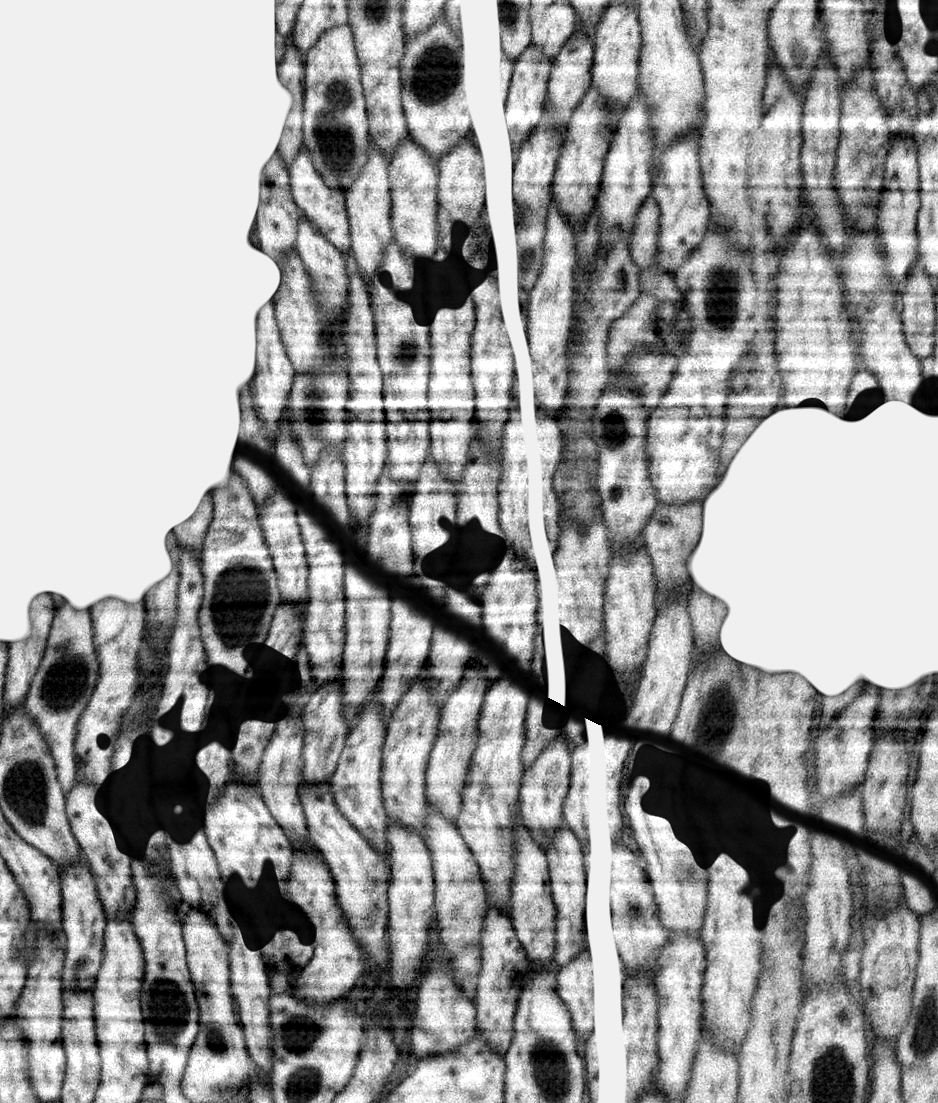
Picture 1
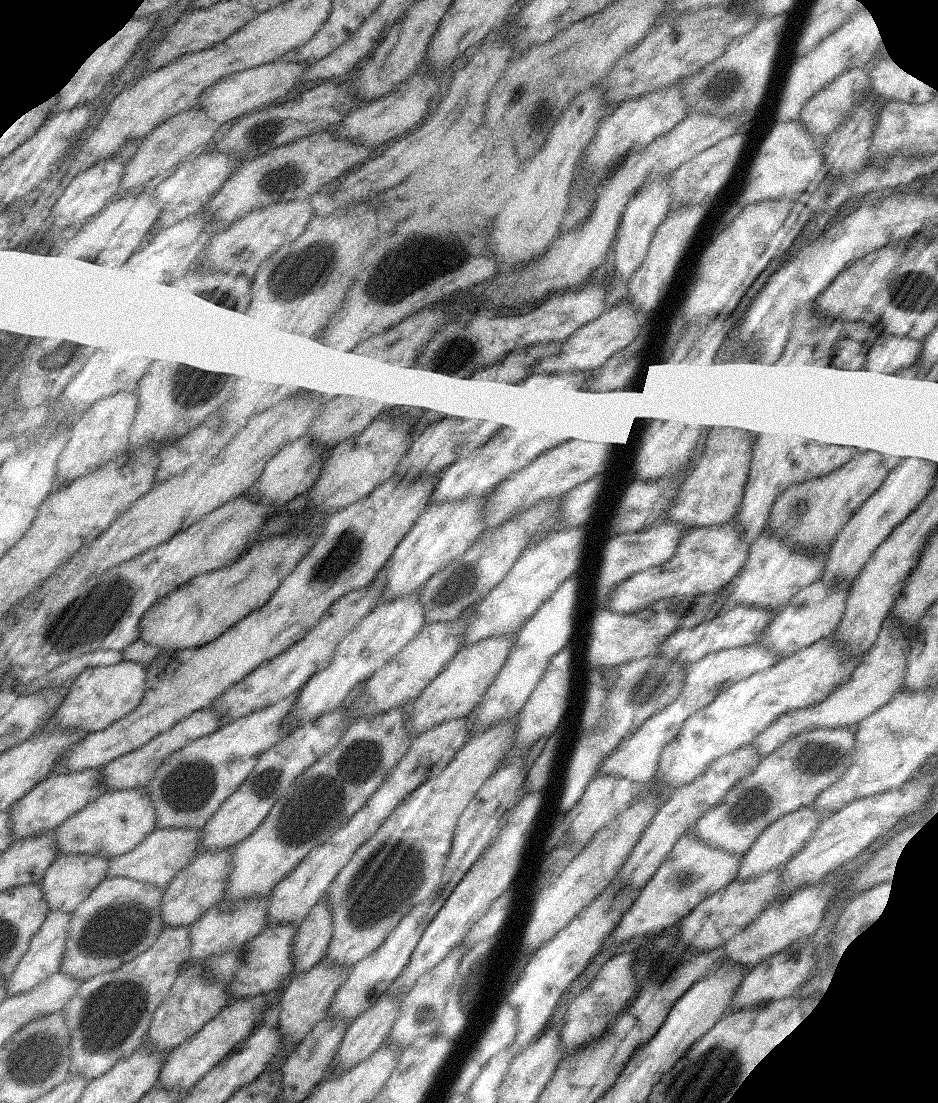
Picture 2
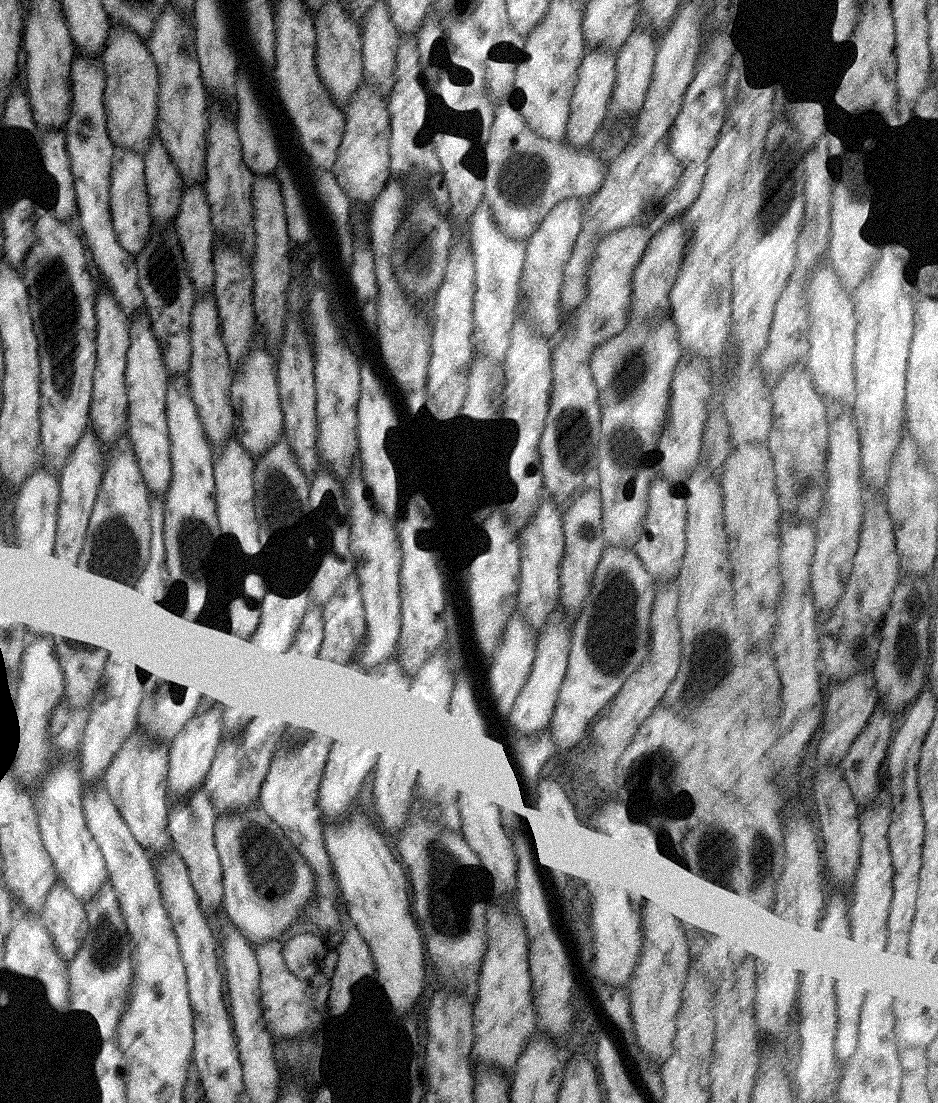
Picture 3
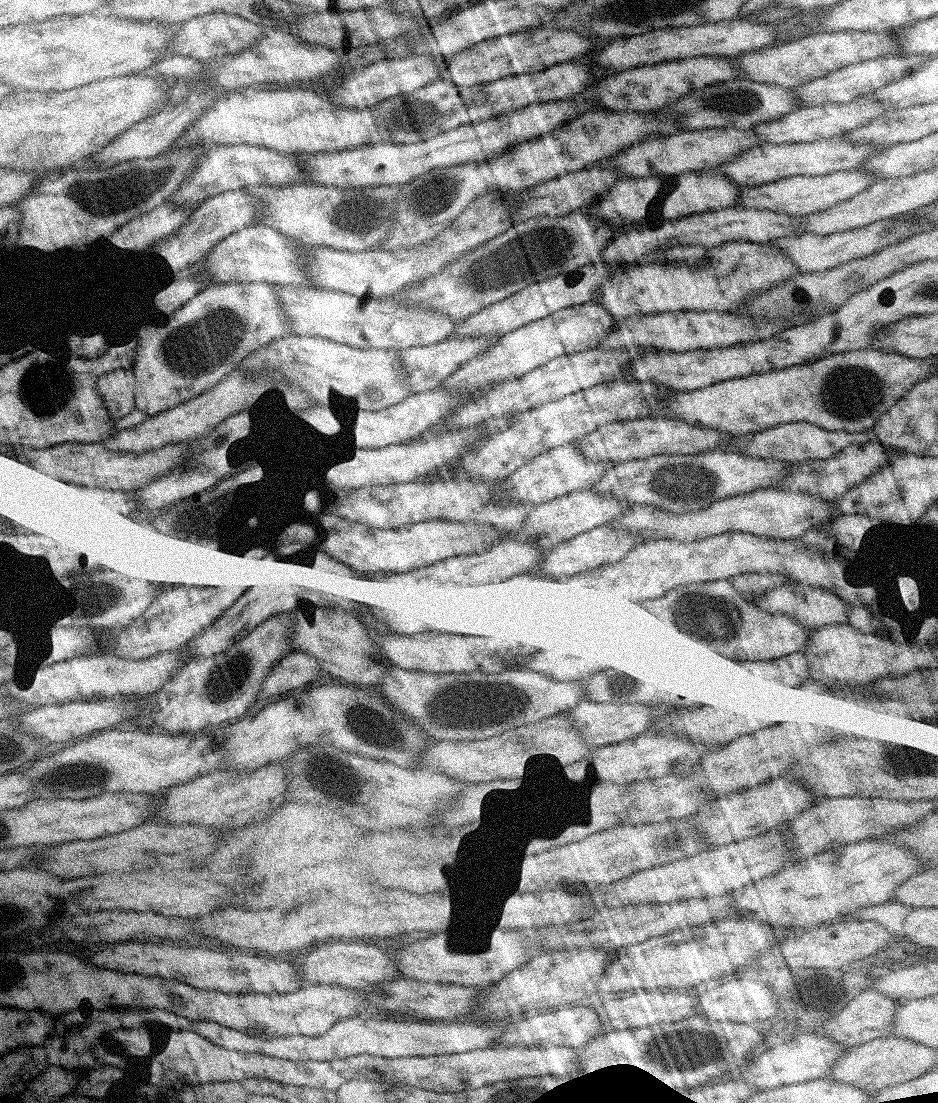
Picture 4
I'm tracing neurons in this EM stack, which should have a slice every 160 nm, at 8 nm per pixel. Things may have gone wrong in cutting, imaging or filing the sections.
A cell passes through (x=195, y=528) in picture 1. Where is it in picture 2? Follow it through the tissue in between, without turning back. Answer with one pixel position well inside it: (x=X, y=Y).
(x=609, y=796)

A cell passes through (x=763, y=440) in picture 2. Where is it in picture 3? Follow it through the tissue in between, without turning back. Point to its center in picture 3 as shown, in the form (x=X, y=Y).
(x=288, y=796)

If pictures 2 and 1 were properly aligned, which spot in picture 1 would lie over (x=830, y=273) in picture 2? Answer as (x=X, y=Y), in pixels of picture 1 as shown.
(x=370, y=989)

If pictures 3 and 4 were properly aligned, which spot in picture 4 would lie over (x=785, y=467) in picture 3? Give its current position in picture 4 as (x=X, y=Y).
(x=644, y=836)

